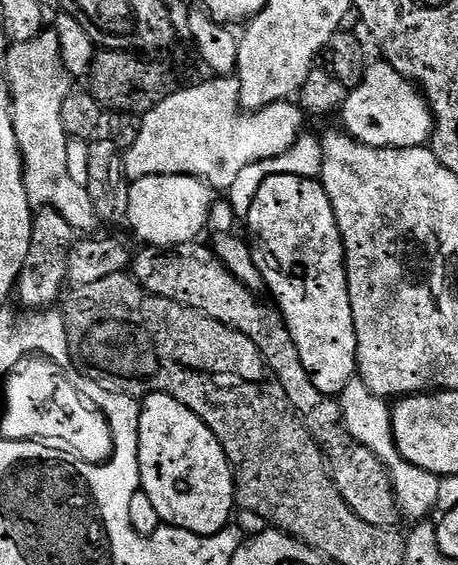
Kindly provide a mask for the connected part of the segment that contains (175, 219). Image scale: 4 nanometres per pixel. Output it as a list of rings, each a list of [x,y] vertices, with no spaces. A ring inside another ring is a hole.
[[[146,176],[130,181],[126,219],[143,242],[157,242],[165,249],[172,244],[194,241],[208,227],[213,189],[195,176]]]

